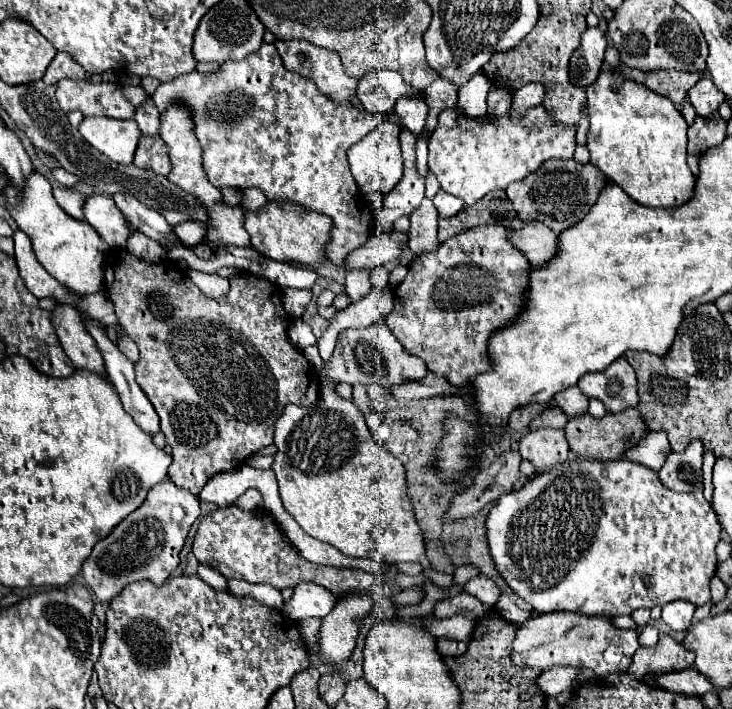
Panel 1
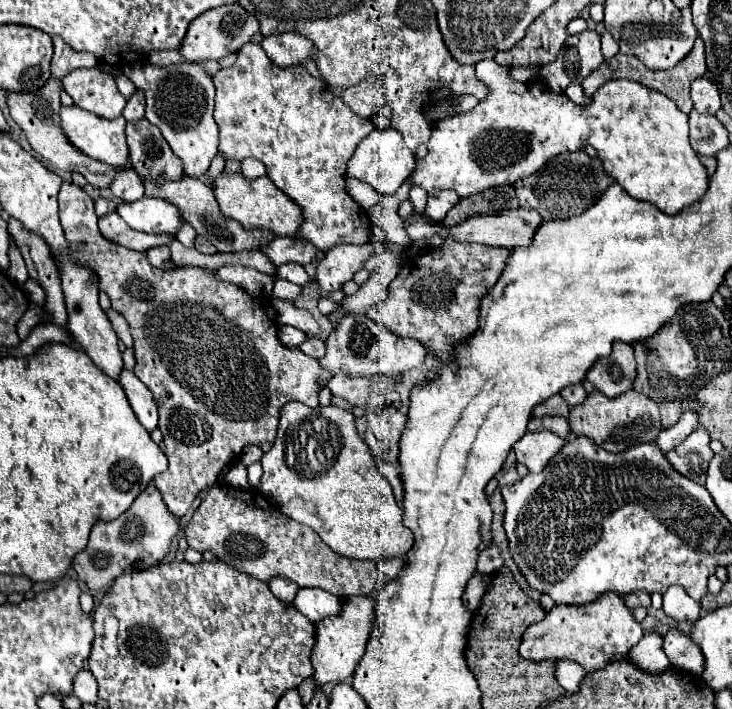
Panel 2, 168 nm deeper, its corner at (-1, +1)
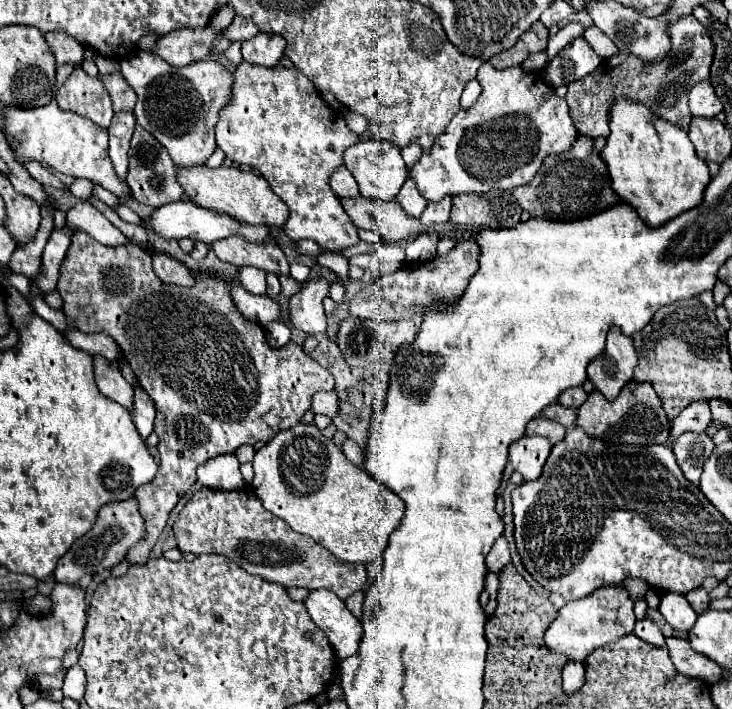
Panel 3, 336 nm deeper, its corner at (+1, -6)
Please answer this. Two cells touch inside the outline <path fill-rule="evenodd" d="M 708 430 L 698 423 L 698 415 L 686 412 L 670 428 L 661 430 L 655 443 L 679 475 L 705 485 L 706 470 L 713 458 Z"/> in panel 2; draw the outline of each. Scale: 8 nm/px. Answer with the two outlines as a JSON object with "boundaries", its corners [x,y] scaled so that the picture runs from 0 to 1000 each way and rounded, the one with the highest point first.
{"boundaries":[[[[937,581],[925,598],[903,606],[895,625],[899,628],[899,632],[903,633],[904,640],[910,642],[926,630],[928,626],[932,626],[954,599],[954,585]]],[[[954,599],[932,626],[908,643],[917,659],[921,659],[922,666],[928,666],[928,670],[951,683],[963,684],[964,663],[974,646],[969,623],[971,623],[971,618],[967,606]]]]}

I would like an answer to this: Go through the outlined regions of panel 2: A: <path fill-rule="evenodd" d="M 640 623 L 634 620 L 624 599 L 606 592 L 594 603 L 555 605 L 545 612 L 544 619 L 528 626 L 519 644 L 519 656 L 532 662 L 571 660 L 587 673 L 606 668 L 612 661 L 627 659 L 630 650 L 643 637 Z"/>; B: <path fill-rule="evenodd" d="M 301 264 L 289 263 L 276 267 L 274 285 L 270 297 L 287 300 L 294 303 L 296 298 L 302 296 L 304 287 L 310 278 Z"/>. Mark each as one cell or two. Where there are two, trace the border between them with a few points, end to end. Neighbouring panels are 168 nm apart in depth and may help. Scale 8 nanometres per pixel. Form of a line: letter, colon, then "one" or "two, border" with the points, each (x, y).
A: one
B: two, border (275, 279), (281, 278), (303, 286)

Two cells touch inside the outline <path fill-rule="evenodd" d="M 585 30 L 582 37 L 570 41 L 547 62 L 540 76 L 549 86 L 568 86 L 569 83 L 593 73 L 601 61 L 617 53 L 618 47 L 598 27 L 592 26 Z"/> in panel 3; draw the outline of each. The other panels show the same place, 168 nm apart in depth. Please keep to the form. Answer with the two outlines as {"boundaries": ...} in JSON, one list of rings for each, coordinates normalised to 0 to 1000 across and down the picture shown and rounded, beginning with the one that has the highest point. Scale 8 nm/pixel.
{"boundaries":[[[[809,37],[799,42],[796,48],[798,55],[809,65],[809,69],[817,76],[821,86],[827,86],[827,83],[832,83],[832,80],[837,80],[843,75],[844,66],[817,38]]],[[[795,51],[779,58],[750,85],[738,107],[753,123],[776,121],[777,117],[810,103],[820,87],[817,76]]]]}

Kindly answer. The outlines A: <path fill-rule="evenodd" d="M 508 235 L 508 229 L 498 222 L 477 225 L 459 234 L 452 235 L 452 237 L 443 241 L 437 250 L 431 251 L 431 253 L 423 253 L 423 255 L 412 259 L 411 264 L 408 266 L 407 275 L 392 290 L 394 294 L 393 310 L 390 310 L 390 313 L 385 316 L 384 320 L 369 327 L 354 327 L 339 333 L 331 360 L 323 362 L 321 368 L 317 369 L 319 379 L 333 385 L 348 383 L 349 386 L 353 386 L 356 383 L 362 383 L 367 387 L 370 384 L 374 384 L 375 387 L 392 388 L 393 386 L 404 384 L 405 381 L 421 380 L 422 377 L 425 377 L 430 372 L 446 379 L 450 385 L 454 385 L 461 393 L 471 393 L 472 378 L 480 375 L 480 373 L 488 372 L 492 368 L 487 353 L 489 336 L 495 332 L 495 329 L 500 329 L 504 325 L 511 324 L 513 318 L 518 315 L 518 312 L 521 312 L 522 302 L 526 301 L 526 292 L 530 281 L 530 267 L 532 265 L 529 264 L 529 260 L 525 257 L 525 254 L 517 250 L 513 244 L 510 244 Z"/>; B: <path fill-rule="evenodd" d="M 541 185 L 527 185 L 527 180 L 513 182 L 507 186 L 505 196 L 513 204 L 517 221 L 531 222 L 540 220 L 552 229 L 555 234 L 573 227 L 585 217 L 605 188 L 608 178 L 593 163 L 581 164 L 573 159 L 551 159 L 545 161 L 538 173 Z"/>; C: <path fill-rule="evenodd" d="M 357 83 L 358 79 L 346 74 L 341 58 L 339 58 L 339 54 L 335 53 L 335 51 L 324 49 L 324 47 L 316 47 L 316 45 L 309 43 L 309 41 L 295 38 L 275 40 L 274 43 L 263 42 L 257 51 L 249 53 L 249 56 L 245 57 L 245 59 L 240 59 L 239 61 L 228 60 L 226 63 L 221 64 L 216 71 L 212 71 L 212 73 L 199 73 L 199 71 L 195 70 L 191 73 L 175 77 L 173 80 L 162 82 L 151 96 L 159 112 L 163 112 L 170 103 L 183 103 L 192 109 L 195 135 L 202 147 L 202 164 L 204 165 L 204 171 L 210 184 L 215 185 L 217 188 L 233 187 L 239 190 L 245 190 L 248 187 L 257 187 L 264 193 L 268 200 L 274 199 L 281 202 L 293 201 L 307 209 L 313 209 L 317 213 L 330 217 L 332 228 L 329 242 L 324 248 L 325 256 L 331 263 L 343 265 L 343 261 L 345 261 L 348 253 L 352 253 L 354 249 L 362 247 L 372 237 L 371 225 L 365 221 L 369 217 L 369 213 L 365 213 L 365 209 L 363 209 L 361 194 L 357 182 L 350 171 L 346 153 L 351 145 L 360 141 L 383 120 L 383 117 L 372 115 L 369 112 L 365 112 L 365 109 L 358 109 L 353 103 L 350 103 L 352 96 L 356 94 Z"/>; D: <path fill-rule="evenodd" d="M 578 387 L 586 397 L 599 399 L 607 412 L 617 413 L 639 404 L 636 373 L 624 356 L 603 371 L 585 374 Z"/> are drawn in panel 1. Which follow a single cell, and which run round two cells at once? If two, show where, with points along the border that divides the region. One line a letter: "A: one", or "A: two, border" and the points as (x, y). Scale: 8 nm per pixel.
A: two, border (384, 320), (383, 323), (399, 344), (406, 351), (418, 356), (428, 371)
B: one
C: two, border (272, 43), (282, 64), (286, 68), (306, 76), (335, 102), (349, 102)
D: one

